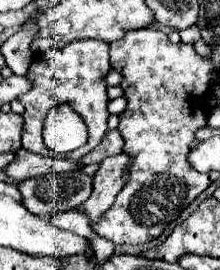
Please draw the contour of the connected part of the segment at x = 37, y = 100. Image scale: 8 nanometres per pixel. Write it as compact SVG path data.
M94 39L74 41L64 45L64 47L56 47L50 49L46 53L40 53L34 57L26 77L32 81L32 91L28 91L26 95L22 95L22 99L18 99L26 111L24 111L24 133L22 133L22 149L30 151L30 153L38 153L44 157L62 157L60 153L54 153L46 147L44 139L42 139L42 129L44 129L44 121L46 115L60 103L70 103L70 107L84 119L86 127L88 127L88 141L86 145L82 145L80 149L66 153L64 157L80 161L84 155L88 155L104 137L106 133L106 121L108 121L108 95L106 95L106 75L110 73L110 55L109 44Z

